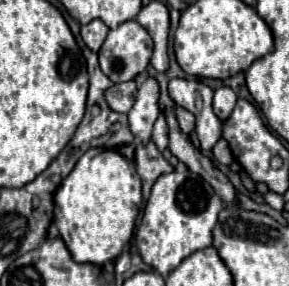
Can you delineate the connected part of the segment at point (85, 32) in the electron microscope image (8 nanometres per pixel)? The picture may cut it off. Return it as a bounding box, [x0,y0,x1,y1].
[82,19,108,53]

